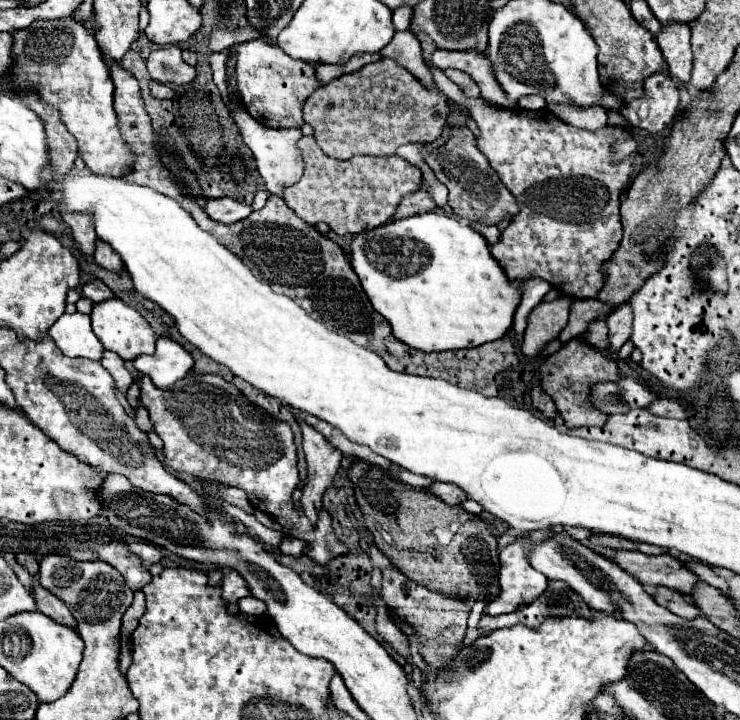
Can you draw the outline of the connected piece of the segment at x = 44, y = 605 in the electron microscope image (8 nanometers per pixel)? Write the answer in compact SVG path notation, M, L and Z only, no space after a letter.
M38 581L32 583L32 597L34 597L36 605L38 605L38 611L42 611L44 615L52 617L54 621L58 621L62 625L68 625L68 627L76 629L76 621L74 621L70 609L66 607L66 603L62 599L54 597L50 591L42 589L42 585Z

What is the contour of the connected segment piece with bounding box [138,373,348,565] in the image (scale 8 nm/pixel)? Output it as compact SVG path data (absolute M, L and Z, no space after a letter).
M188 373L170 389L158 389L150 377L140 375L140 405L148 409L154 431L164 441L164 461L174 471L186 471L196 477L210 477L232 487L244 489L250 503L272 515L288 537L306 541L304 555L320 565L328 565L334 557L346 555L348 549L336 541L336 551L330 549L328 535L334 535L332 517L320 509L318 523L312 525L302 509L296 509L292 493L298 485L296 445L288 423L272 417L268 411L250 403L236 385L220 375Z

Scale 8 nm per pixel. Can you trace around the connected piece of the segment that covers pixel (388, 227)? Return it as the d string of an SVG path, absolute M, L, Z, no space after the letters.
M442 211L392 221L356 235L352 241L350 261L372 307L390 323L394 337L408 347L426 353L478 347L504 337L512 327L514 313L522 297L522 279L510 281L506 277L506 271L490 253L488 241L470 225L460 223Z

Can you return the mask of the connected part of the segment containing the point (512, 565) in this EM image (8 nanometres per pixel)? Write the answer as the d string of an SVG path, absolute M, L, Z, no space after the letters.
M518 537L512 545L500 551L500 595L484 609L490 617L512 613L520 605L530 605L546 591L548 579L526 561L522 543L524 539Z

